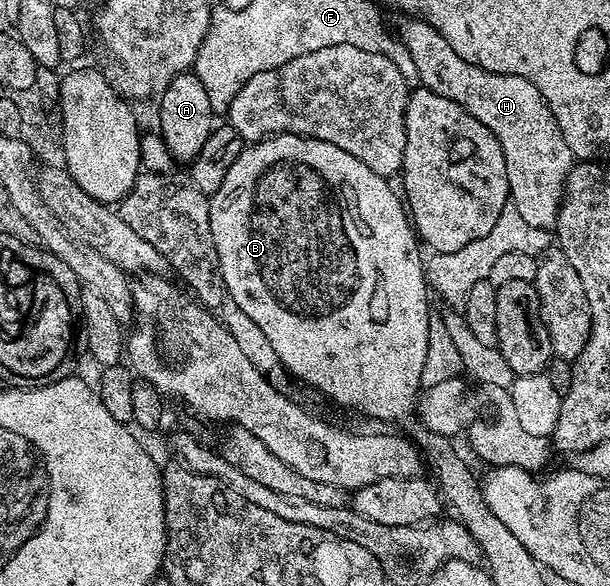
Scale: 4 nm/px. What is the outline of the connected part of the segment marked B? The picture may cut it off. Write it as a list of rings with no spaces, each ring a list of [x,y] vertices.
[[[272,135],[270,139],[261,139],[258,143],[244,146],[243,152],[229,165],[229,173],[225,173],[225,181],[209,197],[209,229],[213,233],[213,245],[217,245],[217,257],[221,265],[223,274],[223,284],[227,287],[227,295],[243,310],[243,315],[251,319],[251,323],[267,338],[267,343],[271,346],[271,351],[283,362],[283,367],[291,375],[296,375],[303,383],[308,383],[315,391],[320,391],[327,399],[332,399],[339,407],[348,407],[351,411],[360,411],[363,415],[368,415],[371,419],[380,419],[387,423],[390,419],[407,419],[413,415],[413,404],[420,394],[423,382],[421,381],[421,369],[425,369],[425,353],[429,349],[429,317],[432,312],[427,308],[427,295],[429,296],[429,284],[425,274],[424,256],[419,256],[419,251],[414,247],[417,244],[417,232],[409,218],[409,212],[401,198],[400,192],[390,187],[388,180],[384,176],[373,173],[365,161],[357,161],[353,153],[345,153],[345,149],[337,149],[337,145],[329,145],[329,141],[317,141],[304,135]]]

